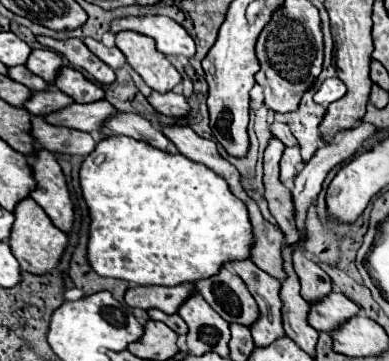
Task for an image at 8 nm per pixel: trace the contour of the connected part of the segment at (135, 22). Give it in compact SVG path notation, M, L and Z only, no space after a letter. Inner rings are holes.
M124 16L110 22L110 32L116 34L122 30L132 30L154 38L156 48L166 56L182 54L186 58L192 58L196 52L190 34L186 34L186 30L178 22L166 16Z

